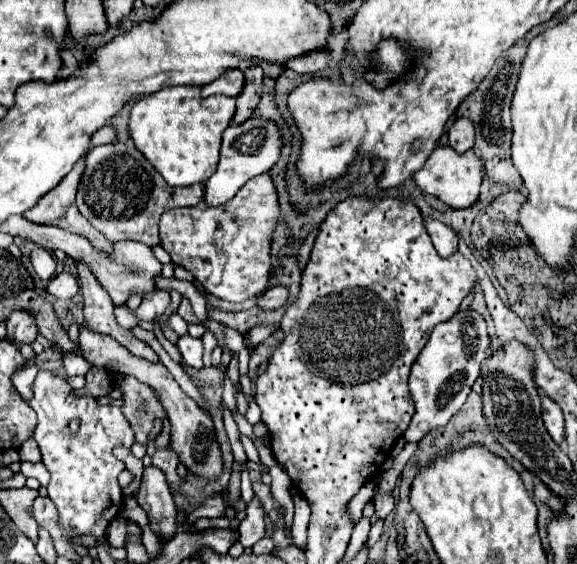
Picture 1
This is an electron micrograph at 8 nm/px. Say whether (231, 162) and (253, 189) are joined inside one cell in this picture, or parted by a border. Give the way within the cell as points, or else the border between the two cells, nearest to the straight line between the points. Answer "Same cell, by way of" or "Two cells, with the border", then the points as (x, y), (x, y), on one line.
Two cells, with the border (203, 202), (210, 206), (228, 203), (228, 200), (234, 198), (238, 190), (248, 180), (270, 171)

